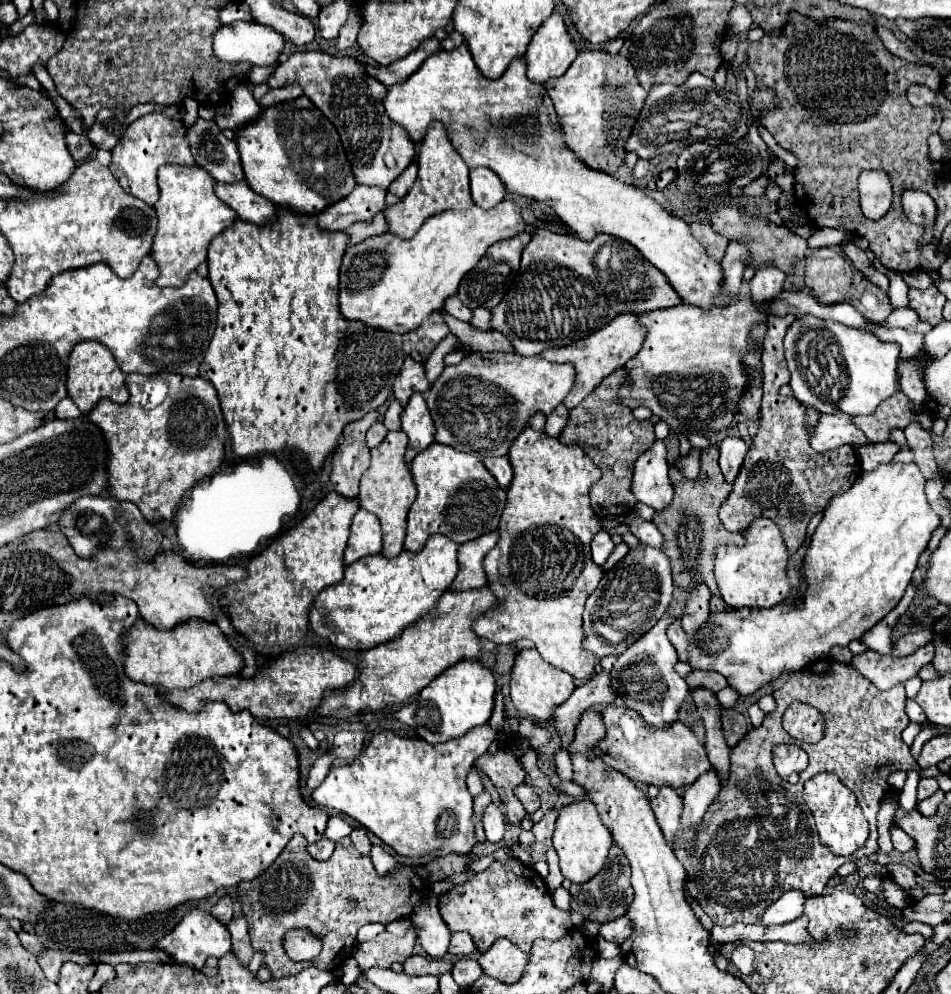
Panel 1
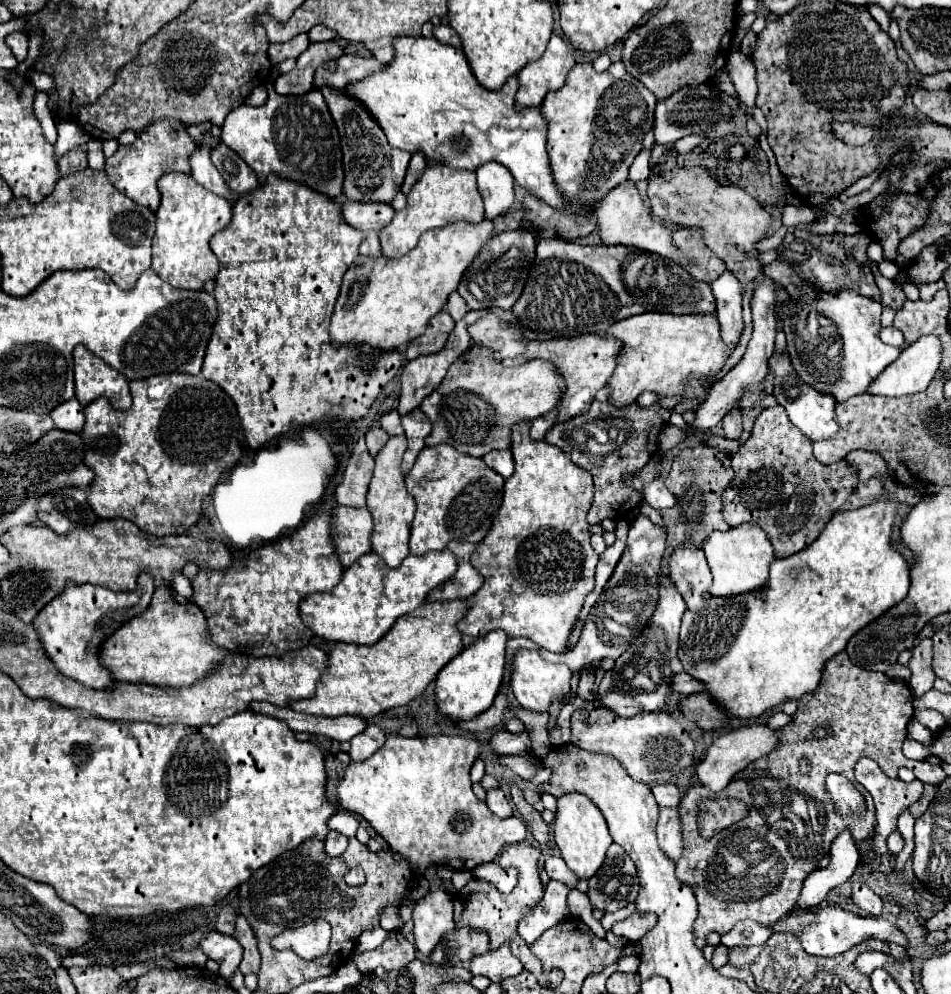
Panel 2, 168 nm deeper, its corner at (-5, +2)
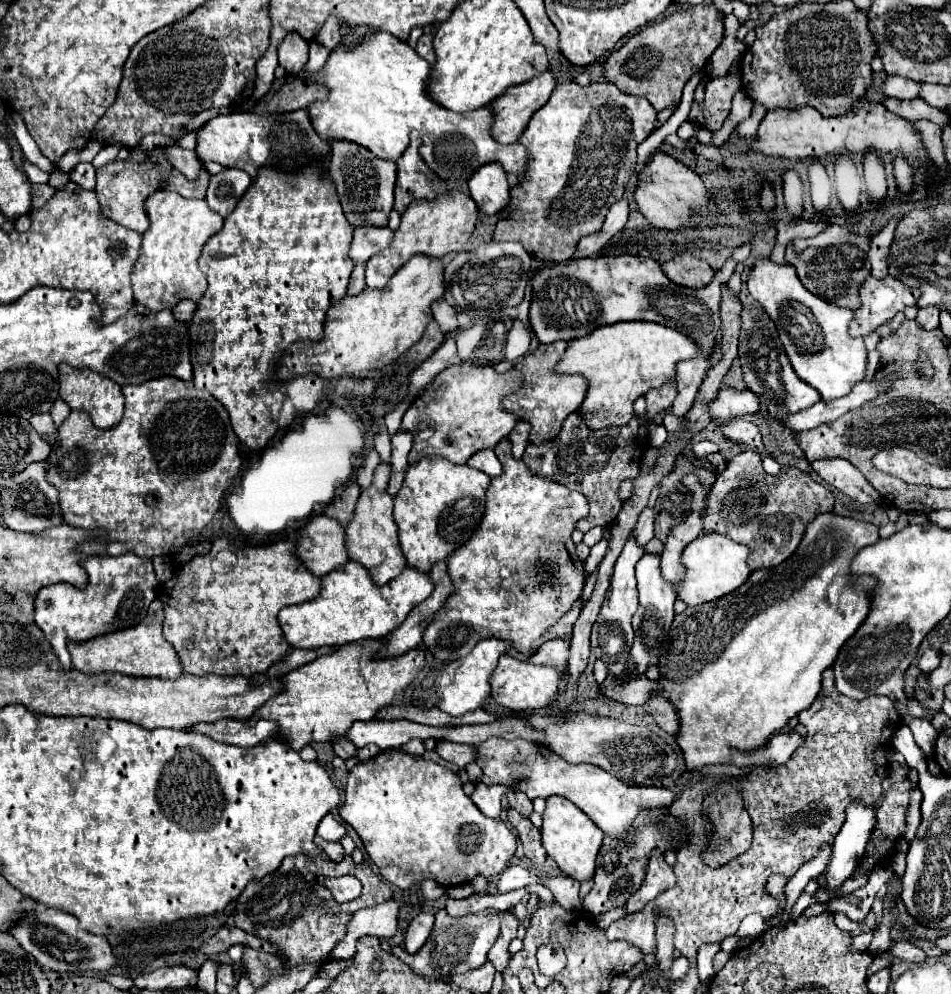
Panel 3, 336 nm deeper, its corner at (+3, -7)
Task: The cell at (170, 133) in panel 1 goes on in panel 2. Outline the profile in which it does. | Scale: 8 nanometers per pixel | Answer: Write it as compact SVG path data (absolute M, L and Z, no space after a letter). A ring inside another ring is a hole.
M156 121L148 127L132 145L120 145L118 153L106 159L104 171L108 181L124 195L128 195L134 203L156 211L160 205L160 193L156 181L164 173L190 173L190 155L196 149L196 143L188 137L186 127L180 121Z

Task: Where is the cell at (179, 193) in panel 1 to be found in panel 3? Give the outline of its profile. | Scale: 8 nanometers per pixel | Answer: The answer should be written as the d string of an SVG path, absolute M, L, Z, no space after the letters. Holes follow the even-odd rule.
M170 190L150 194L146 198L146 214L150 218L150 228L144 232L142 252L132 270L136 302L152 310L172 308L186 298L198 302L208 288L208 280L198 268L200 250L206 240L222 228L224 218L216 214L206 200L184 198Z

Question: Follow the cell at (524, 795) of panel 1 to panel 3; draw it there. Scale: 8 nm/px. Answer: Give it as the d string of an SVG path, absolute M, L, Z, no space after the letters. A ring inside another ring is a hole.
M508 790L506 792L506 796L508 796L508 802L510 802L510 806L512 808L516 808L522 816L530 816L532 814L532 802L522 794L522 792L518 792L518 790Z

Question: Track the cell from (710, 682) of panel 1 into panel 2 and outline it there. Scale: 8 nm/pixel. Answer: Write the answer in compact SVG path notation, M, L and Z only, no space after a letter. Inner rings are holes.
M676 673L672 675L672 691L680 693L680 695L692 695L692 693L700 693L704 691L704 685L696 679L692 679L688 673Z

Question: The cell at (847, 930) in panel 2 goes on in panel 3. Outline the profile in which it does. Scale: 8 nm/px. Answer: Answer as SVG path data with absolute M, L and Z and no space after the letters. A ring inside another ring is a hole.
M894 942L886 952L900 960L908 960L908 962L924 962L926 960L926 954L910 942Z

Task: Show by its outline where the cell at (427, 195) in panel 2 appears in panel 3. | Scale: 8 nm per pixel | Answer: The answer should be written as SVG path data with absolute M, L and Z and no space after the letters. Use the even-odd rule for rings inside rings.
M460 190L446 192L434 200L412 202L402 214L402 222L400 228L394 232L392 244L366 262L366 284L372 288L382 288L392 278L392 274L414 254L444 258L446 254L462 252L476 228L476 220L478 220L478 208L474 200Z

